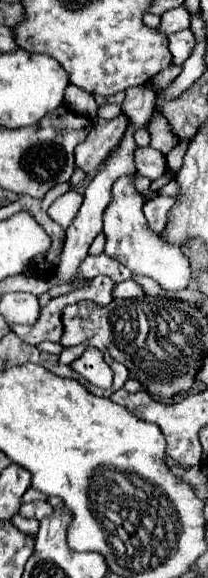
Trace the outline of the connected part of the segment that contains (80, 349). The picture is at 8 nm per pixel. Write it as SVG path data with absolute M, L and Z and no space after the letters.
M83 343L71 348L64 348L62 353L59 355L59 362L69 365L74 360L82 356L87 346L88 344Z

